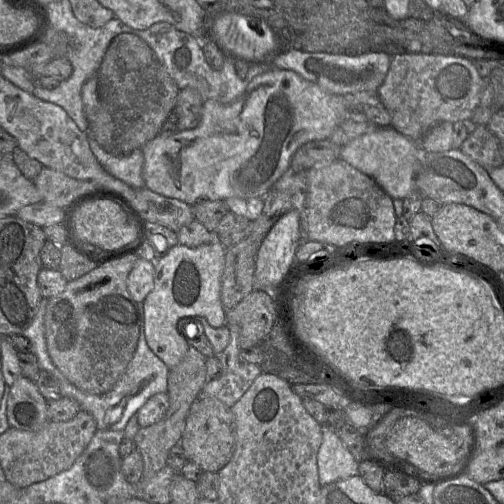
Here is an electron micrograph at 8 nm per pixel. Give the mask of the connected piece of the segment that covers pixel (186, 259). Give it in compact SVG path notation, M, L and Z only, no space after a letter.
M219 240L198 247L178 244L154 261L154 287L143 302L144 329L149 348L169 369L178 366L189 349L178 331L180 319L204 317L215 328L226 325L226 309L221 301L225 252Z

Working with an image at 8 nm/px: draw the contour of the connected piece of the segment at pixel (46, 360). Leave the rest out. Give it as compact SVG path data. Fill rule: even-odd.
M42 297L32 323L22 332L21 335L30 341L33 347L33 353L37 357L41 370L51 373L56 378L61 378L65 376L54 365L47 350L45 337L45 312L48 300L49 299Z

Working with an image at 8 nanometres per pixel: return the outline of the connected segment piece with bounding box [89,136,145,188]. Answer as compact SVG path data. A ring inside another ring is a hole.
M89 136L89 146L98 162L109 174L133 188L145 187L142 149L136 149L125 156L115 156L104 150L91 136Z

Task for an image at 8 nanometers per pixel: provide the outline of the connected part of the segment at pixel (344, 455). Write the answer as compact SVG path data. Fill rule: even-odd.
M322 425L322 442L317 453L320 486L358 475L358 462L336 432Z

